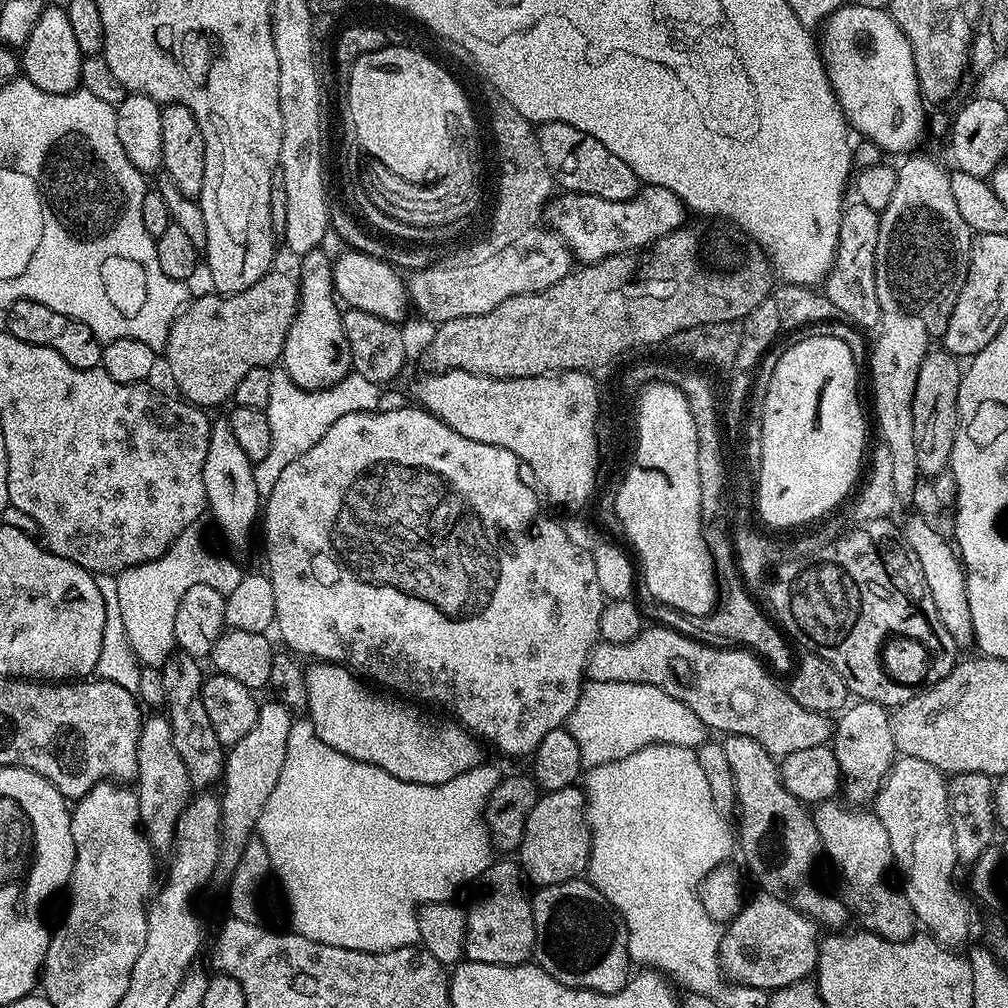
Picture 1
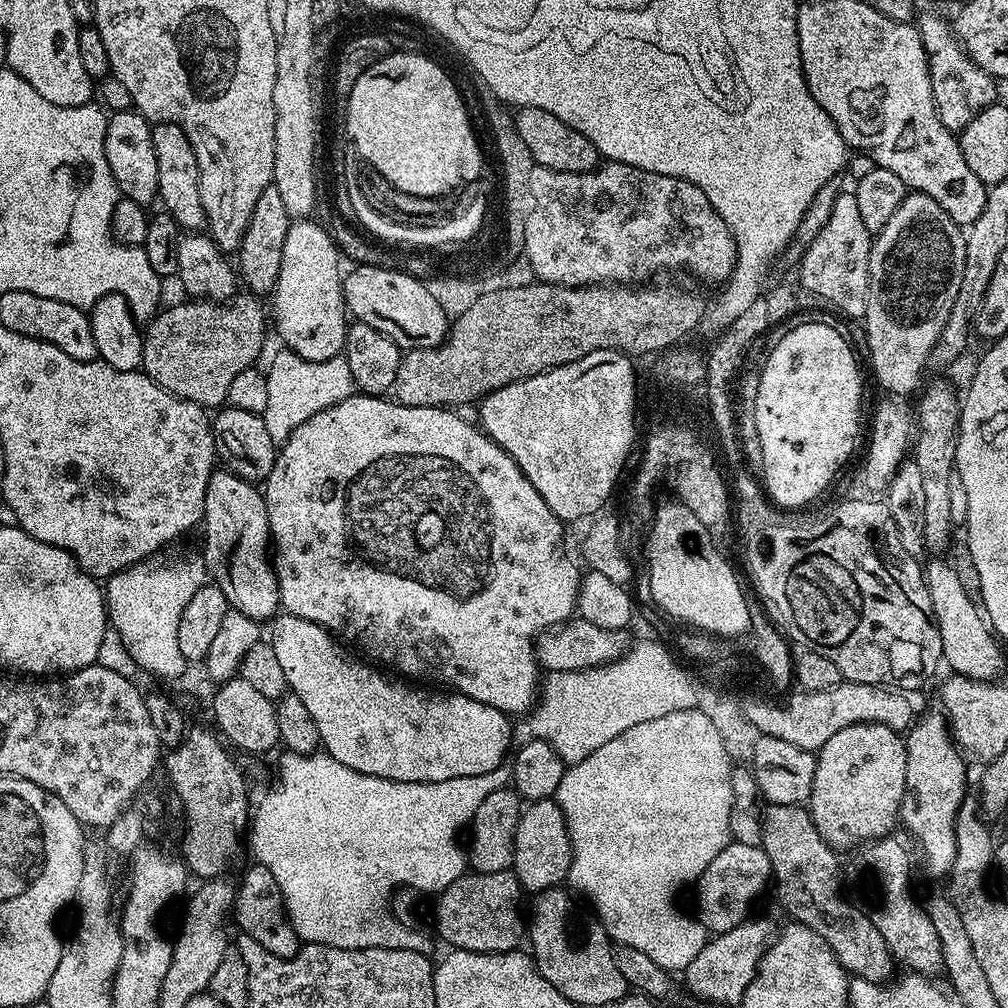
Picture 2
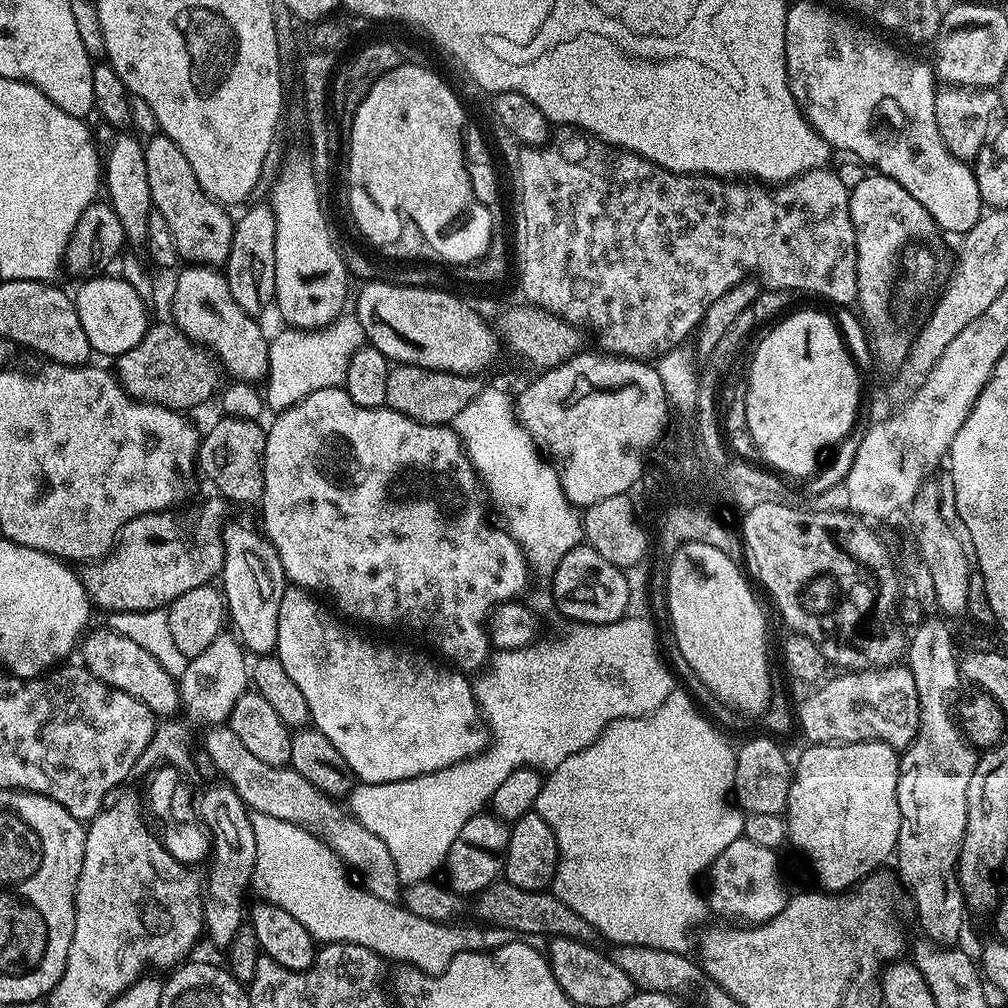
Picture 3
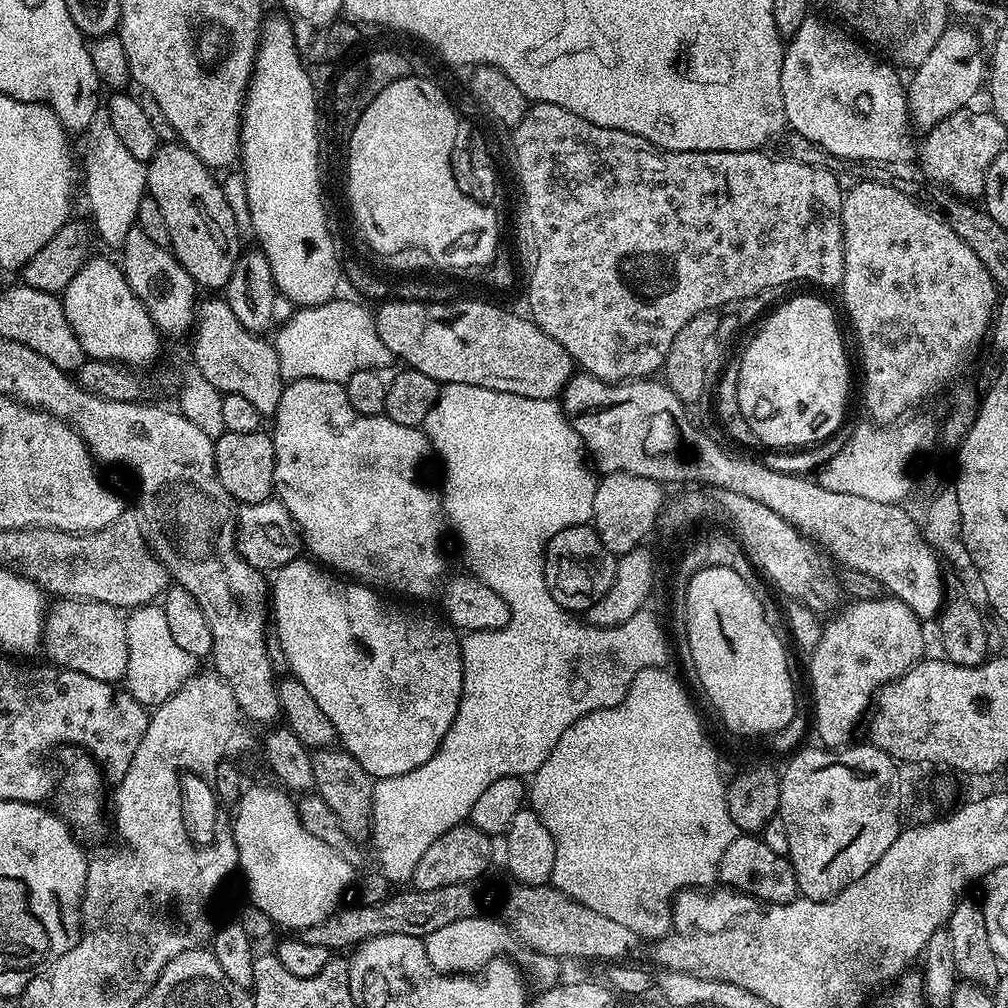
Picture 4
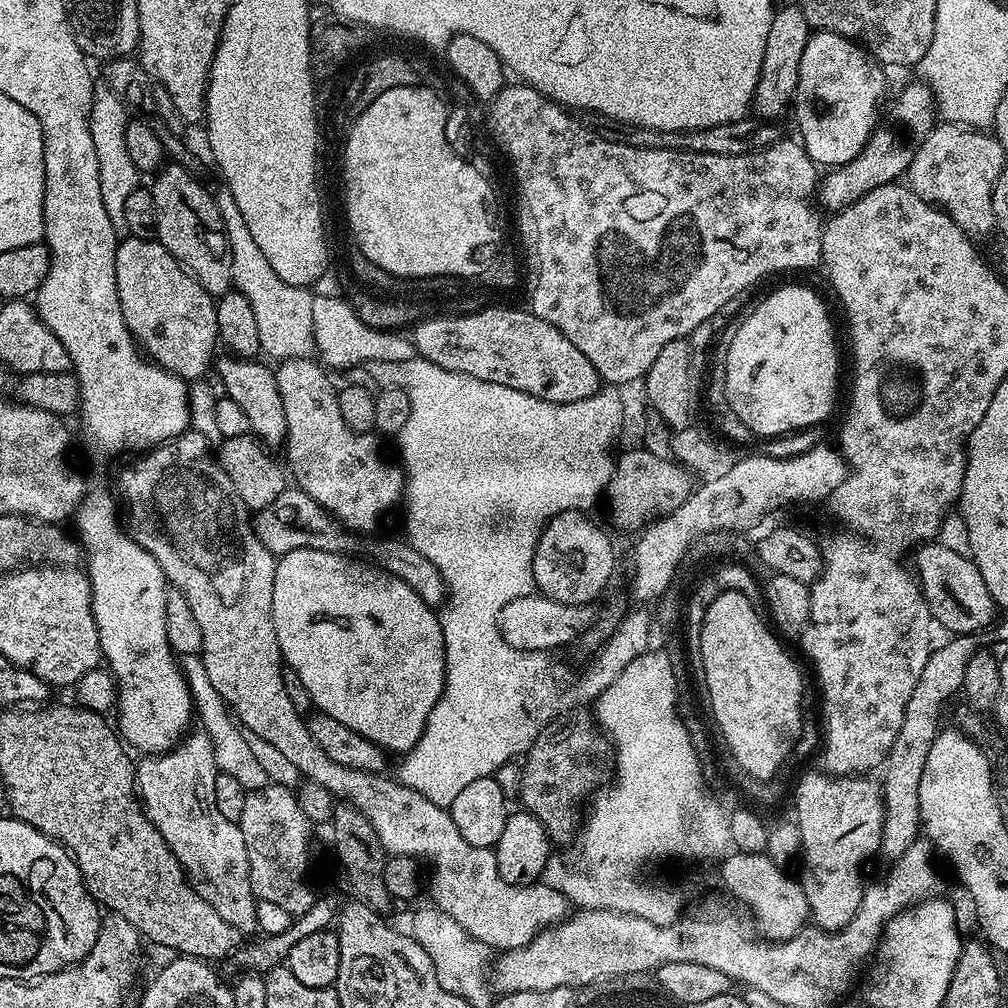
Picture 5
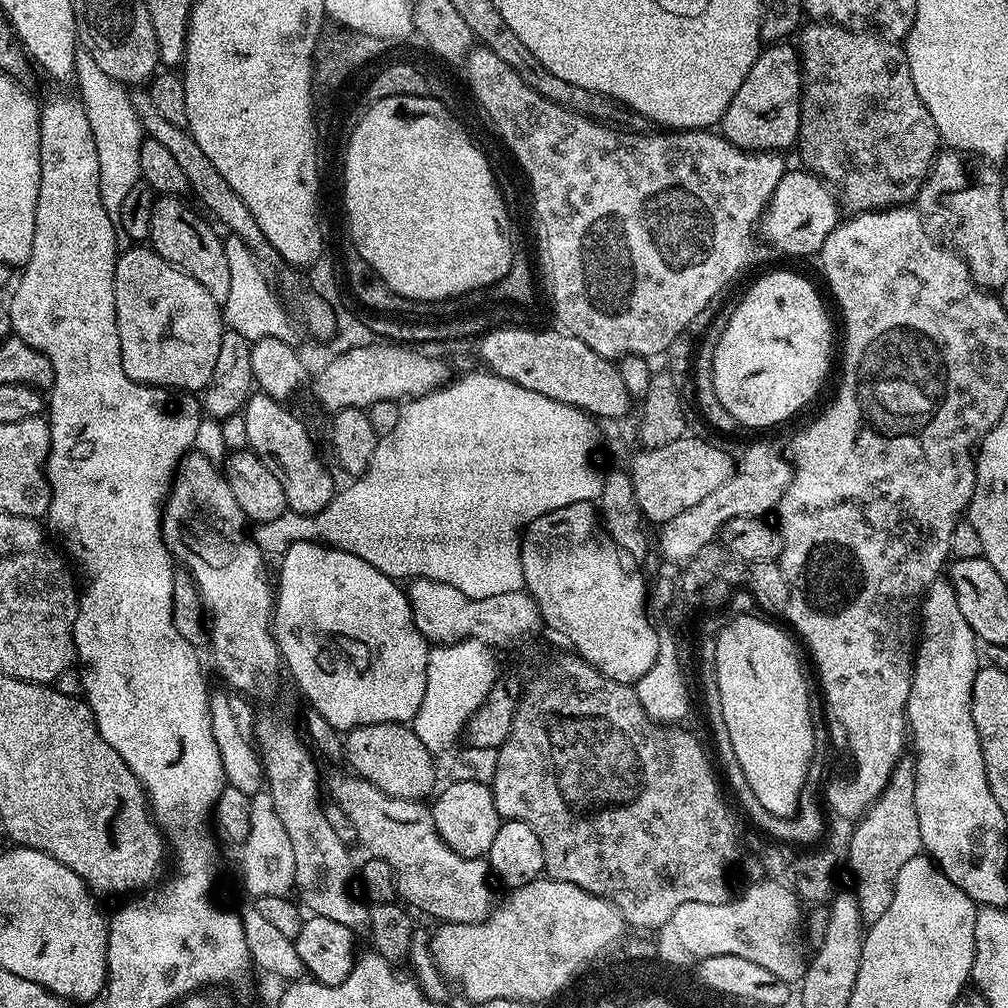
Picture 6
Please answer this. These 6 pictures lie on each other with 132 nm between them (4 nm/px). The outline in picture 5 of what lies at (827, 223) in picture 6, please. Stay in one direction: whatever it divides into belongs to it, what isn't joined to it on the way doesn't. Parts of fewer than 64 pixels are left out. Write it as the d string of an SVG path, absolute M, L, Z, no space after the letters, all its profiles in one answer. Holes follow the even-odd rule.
M923 82L915 83L906 85L897 94L896 101L887 105L876 131L849 164L833 167L825 171L828 172L825 176L823 173L818 184L818 204L821 209L829 208L829 213L838 213L846 206L858 202L858 198L870 194L870 190L897 183L907 173L918 146L922 146L926 134L930 134L930 130L938 123L936 100L931 90Z

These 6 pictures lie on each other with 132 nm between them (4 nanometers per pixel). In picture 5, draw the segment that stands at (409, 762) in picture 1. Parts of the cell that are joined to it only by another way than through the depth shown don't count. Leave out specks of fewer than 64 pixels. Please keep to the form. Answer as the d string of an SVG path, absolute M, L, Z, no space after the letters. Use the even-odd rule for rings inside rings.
M307 548L306 550L290 550L290 554L277 559L272 617L274 618L274 630L278 634L278 646L283 663L294 669L295 673L302 678L313 705L323 715L338 718L338 722L342 722L342 726L350 726L350 730L362 734L362 738L374 742L383 748L385 753L407 754L411 752L412 747L418 742L418 738L422 738L422 730L426 730L426 722L442 694L446 678L446 650L442 638L442 626L439 615L430 605L422 602L422 598L418 598L418 594L414 594L414 590L410 590L410 586L406 586L406 582L390 575L379 566L373 566L363 559L353 558L348 554L339 556L326 550Z

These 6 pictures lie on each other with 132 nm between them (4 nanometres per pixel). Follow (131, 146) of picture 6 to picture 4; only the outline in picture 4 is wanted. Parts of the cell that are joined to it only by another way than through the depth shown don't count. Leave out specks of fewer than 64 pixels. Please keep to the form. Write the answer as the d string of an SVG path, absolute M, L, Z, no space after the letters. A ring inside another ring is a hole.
M107 107L101 108L90 118L90 126L82 133L84 139L84 192L88 195L88 208L92 211L90 223L95 235L108 248L123 249L126 234L137 227L138 202L146 194L148 170L145 161L129 154L126 145L118 139L110 123Z

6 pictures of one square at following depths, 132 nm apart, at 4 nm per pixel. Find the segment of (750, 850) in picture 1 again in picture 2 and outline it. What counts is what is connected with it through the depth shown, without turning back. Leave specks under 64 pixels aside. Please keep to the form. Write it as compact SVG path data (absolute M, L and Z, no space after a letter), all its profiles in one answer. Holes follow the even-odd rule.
M768 804L760 817L762 822L762 842L766 857L772 863L771 879L776 884L776 900L789 912L791 919L798 924L805 924L814 930L823 941L830 946L836 960L843 966L849 975L861 980L869 980L875 984L882 984L893 979L892 967L894 961L892 952L886 946L886 938L878 934L878 926L874 926L871 915L864 912L856 904L851 904L840 893L840 860L837 849L832 848L824 841L822 834L818 834L818 826L814 826L812 816L807 807L799 804L782 806Z

